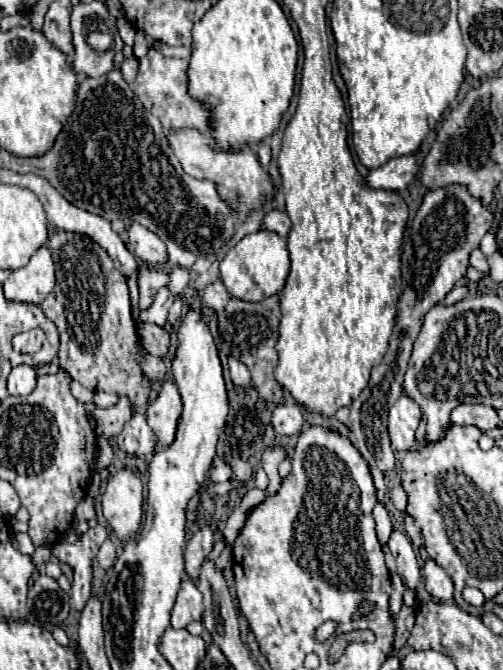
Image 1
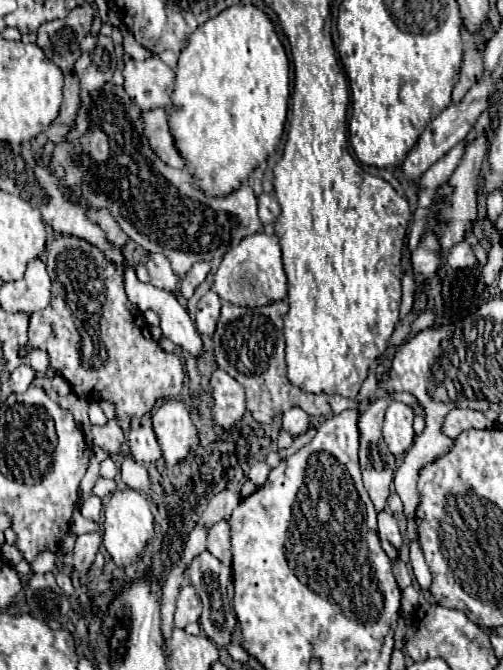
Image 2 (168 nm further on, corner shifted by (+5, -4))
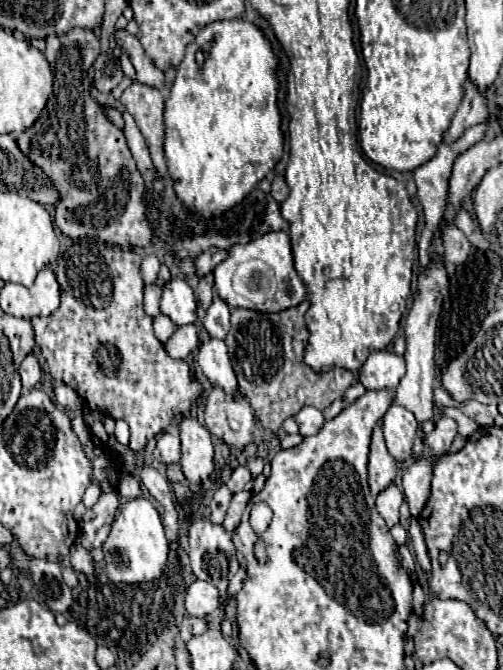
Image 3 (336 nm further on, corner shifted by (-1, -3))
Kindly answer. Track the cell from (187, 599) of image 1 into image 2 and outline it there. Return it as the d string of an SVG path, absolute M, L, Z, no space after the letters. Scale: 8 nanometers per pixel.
M183 585L179 599L177 599L177 611L175 611L175 625L185 627L189 623L199 621L201 615L201 597L195 591L193 585Z

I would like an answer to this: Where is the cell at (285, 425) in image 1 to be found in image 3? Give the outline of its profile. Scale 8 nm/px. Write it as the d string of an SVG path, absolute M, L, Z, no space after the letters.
M303 406L303 408L299 410L299 414L295 416L295 422L297 422L297 426L299 426L301 436L313 436L315 432L321 430L325 418L323 418L321 410L311 408L311 406Z

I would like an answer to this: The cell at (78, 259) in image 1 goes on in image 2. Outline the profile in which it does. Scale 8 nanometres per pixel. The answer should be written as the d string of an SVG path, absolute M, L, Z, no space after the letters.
M57 237L47 247L47 273L51 277L51 303L43 311L29 317L29 343L43 347L49 353L51 369L63 375L73 393L85 401L109 401L117 407L115 419L123 431L131 429L135 417L143 417L153 411L157 401L173 399L183 387L183 365L175 353L165 353L151 337L151 331L141 317L141 311L127 299L123 285L123 267L109 261L101 249L79 237Z

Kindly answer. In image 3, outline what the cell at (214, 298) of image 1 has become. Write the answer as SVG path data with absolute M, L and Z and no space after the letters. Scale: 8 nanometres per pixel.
M215 296L201 322L203 322L205 330L209 332L209 336L223 340L227 330L229 330L229 306L227 306L227 302L221 300L219 296Z

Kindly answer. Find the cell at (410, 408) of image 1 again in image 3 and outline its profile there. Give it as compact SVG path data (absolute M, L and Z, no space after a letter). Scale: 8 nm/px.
M393 404L383 416L383 434L389 454L403 462L413 454L413 444L417 436L417 420L407 408Z

